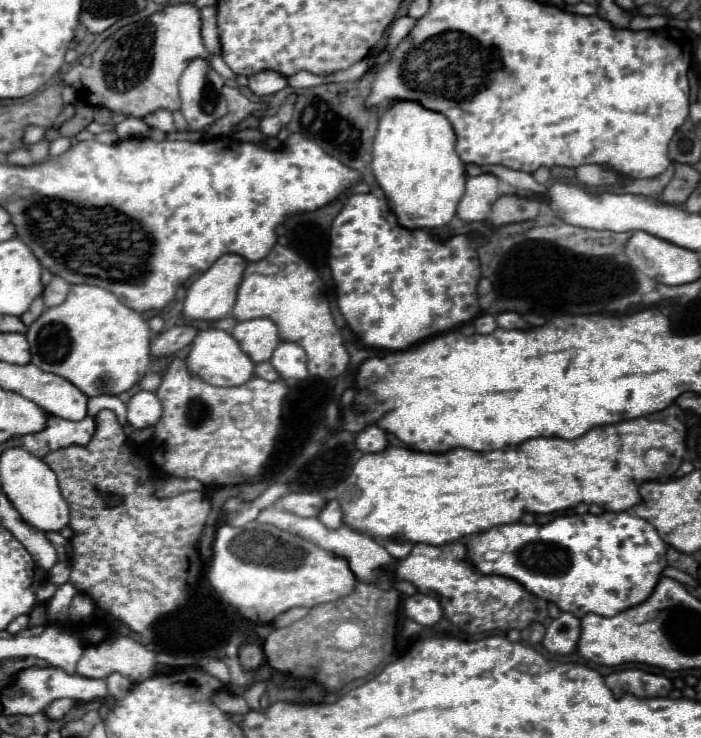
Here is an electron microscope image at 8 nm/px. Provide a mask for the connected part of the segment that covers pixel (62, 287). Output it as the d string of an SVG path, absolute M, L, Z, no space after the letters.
M54 276L54 278L50 280L50 284L44 286L42 300L44 300L44 304L46 304L48 308L50 308L50 306L58 306L58 304L62 304L62 302L66 300L68 292L70 292L70 284L64 282L60 276Z

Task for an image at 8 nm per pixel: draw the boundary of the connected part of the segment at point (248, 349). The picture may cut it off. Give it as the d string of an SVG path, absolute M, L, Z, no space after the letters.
M254 318L254 320L238 322L232 330L232 338L236 338L236 342L240 342L240 348L256 364L268 362L272 356L272 350L280 342L278 328L268 318Z

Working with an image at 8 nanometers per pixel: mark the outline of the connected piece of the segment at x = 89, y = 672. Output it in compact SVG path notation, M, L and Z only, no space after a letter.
M120 636L112 642L88 646L78 660L76 672L84 678L108 678L118 672L136 684L148 678L156 664L158 660L154 652L130 636Z

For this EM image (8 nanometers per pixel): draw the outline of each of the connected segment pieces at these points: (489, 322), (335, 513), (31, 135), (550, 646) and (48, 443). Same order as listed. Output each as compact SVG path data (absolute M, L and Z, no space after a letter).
M484 314L484 316L478 316L478 318L474 320L474 328L476 328L478 334L490 334L490 332L494 332L498 326L496 326L496 320L494 320L492 314Z
M328 500L318 518L320 518L320 522L324 522L328 528L338 528L338 526L342 526L342 512L340 512L338 500Z
M28 126L24 130L24 136L22 136L22 142L24 144L34 144L34 142L40 142L44 138L44 132L46 128L40 128L40 126Z
M562 612L548 626L542 646L552 654L570 654L576 650L576 638L580 638L580 620L574 614Z
M48 416L44 430L22 436L22 446L34 456L46 456L52 450L60 450L70 444L88 444L94 430L96 424L92 416L86 416L80 422Z

